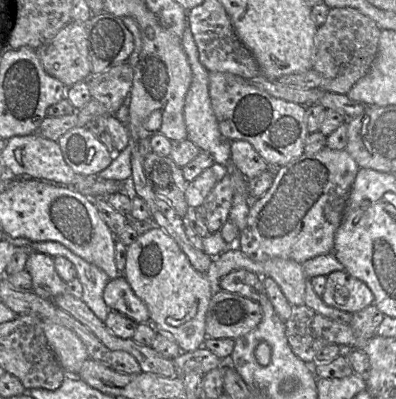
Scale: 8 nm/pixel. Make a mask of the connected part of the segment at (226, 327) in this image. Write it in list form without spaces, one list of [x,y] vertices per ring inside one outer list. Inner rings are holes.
[[[220,288],[209,303],[206,315],[207,338],[237,338],[255,329],[263,318],[260,303]]]

